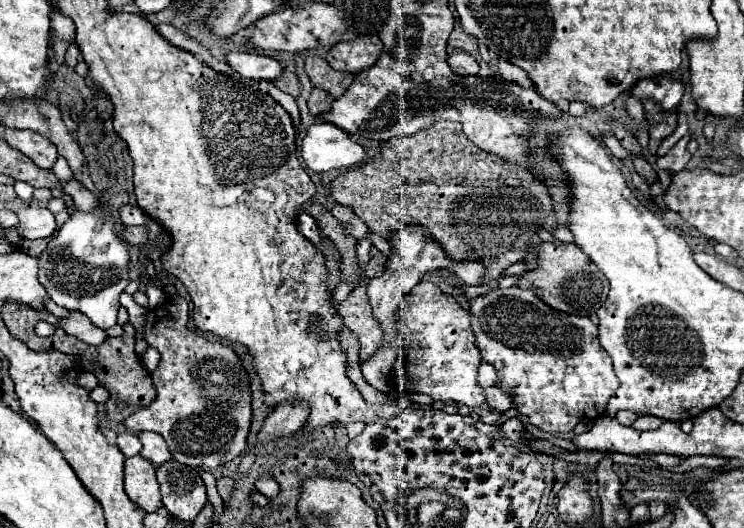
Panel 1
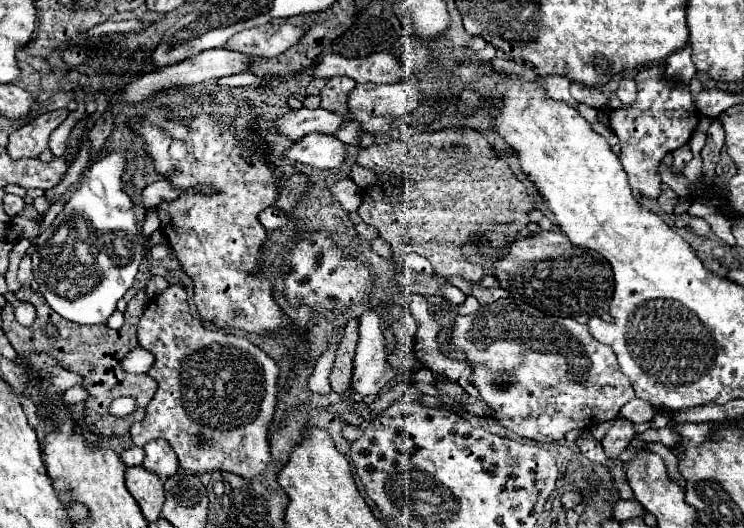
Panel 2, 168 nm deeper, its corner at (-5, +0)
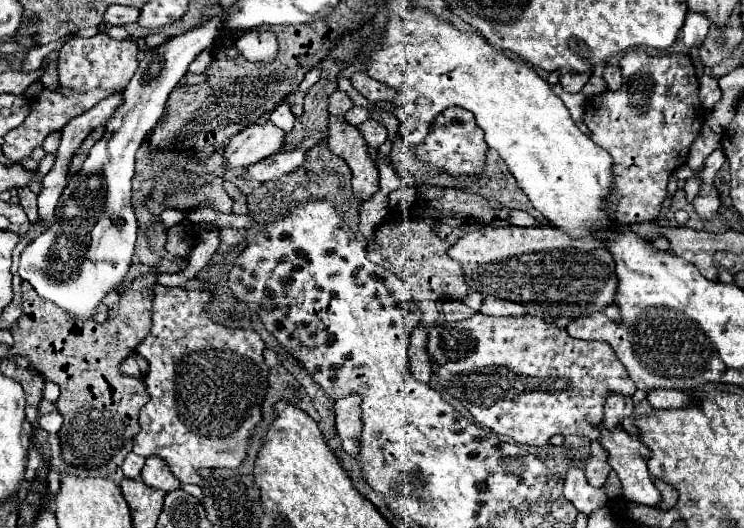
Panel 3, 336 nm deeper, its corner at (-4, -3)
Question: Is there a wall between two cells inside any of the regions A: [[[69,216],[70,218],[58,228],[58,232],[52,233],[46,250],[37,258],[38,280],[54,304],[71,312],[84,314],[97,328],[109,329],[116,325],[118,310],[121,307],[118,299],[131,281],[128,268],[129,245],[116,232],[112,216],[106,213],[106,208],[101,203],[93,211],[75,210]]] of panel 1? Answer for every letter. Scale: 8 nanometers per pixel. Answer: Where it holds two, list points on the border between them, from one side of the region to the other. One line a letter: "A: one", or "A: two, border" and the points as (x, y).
A: one

